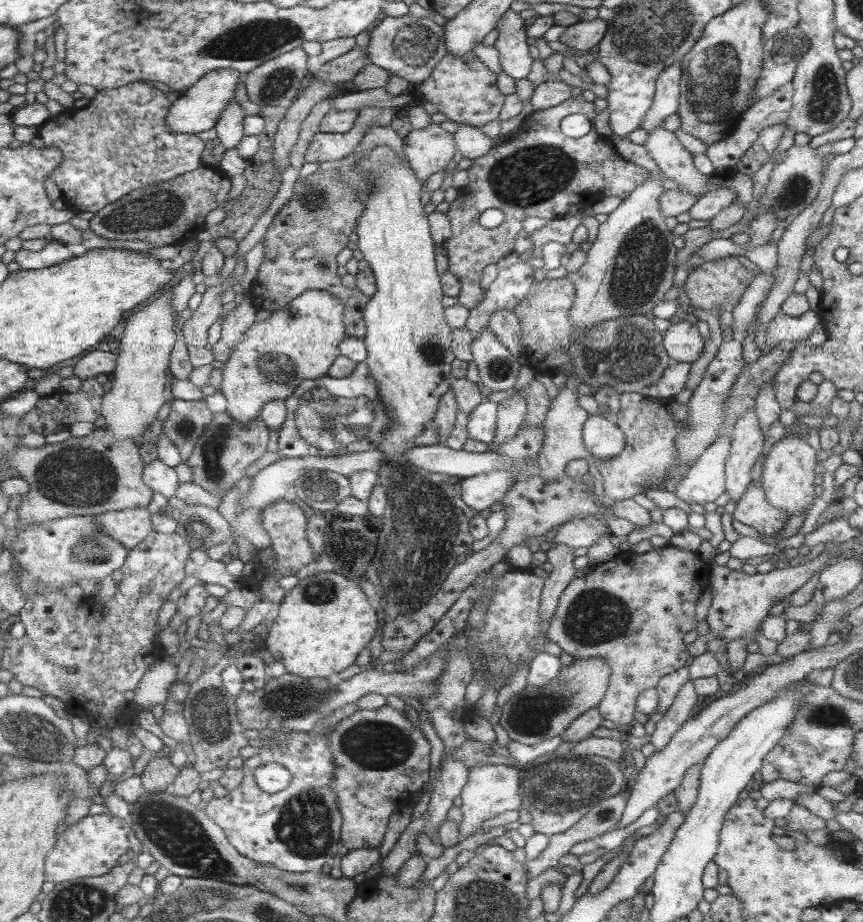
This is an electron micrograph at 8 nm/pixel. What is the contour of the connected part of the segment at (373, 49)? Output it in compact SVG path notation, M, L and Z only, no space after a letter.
M410 13L399 18L385 17L370 34L368 54L373 64L410 80L416 86L427 80L449 53L445 36L445 29L431 17L417 18Z

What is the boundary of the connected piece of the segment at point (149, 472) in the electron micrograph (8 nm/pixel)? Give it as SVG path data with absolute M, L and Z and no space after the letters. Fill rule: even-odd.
M155 459L144 468L144 481L166 498L176 496L182 482L175 467L165 464L161 459Z

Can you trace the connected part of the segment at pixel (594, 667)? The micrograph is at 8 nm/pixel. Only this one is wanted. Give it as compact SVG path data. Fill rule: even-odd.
M575 658L574 663L570 666L564 666L563 670L561 670L560 677L549 682L545 688L528 685L521 690L521 693L511 698L511 700L503 706L503 716L500 718L499 724L508 733L510 739L533 746L541 744L541 742L545 742L547 739L553 739L556 738L556 736L563 735L575 720L585 715L589 710L600 707L605 699L605 694L609 691L612 673L613 668L611 668L609 662L603 658Z

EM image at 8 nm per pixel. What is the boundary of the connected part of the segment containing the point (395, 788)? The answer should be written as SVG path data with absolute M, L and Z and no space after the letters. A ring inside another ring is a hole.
M385 706L378 710L356 711L339 722L330 736L330 749L337 763L333 792L337 792L344 816L342 842L349 850L377 848L385 840L389 818L393 816L393 812L401 804L409 804L416 793L426 788L431 772L431 744L425 738L423 730L417 728L407 718L407 714Z

